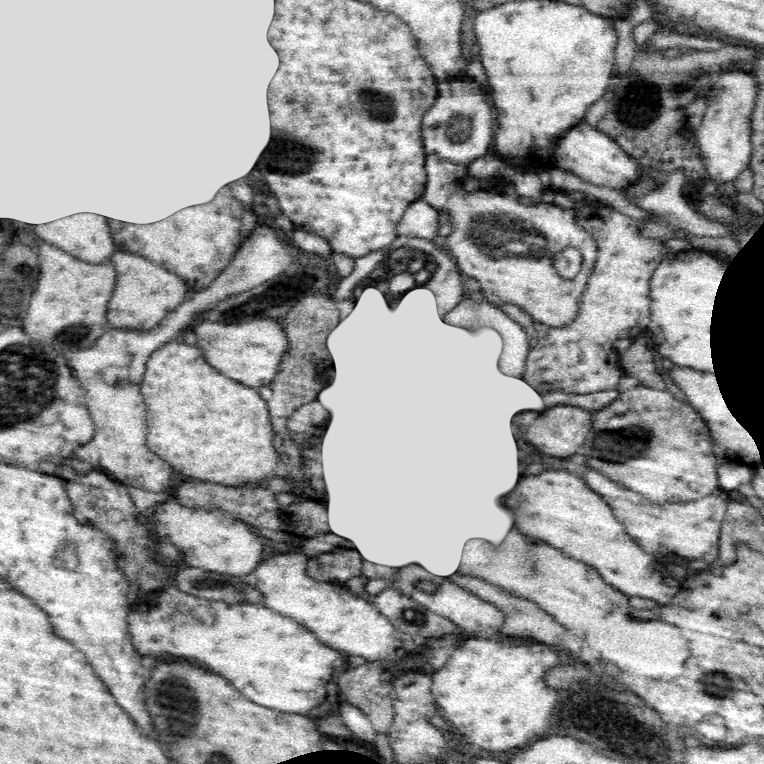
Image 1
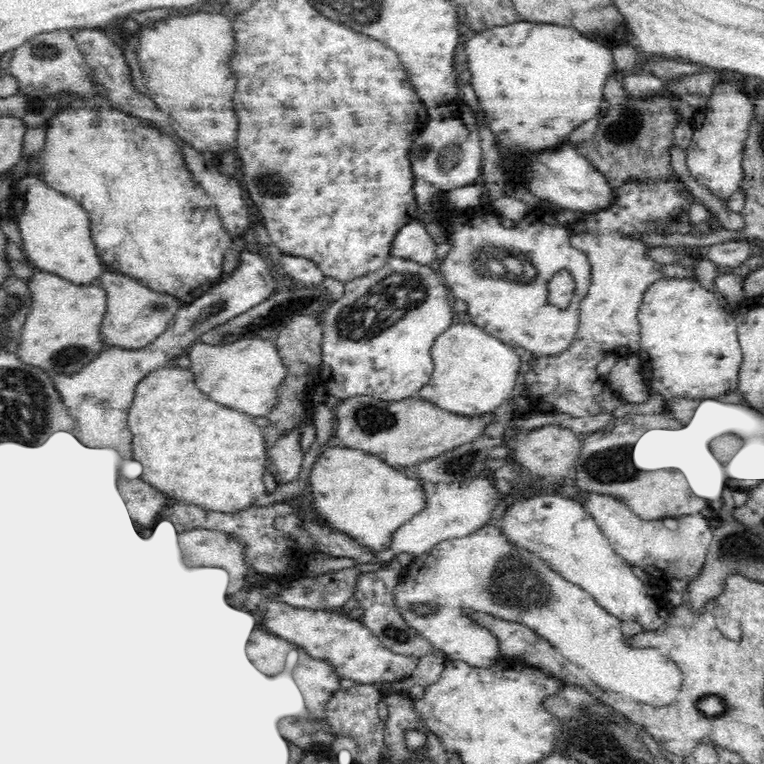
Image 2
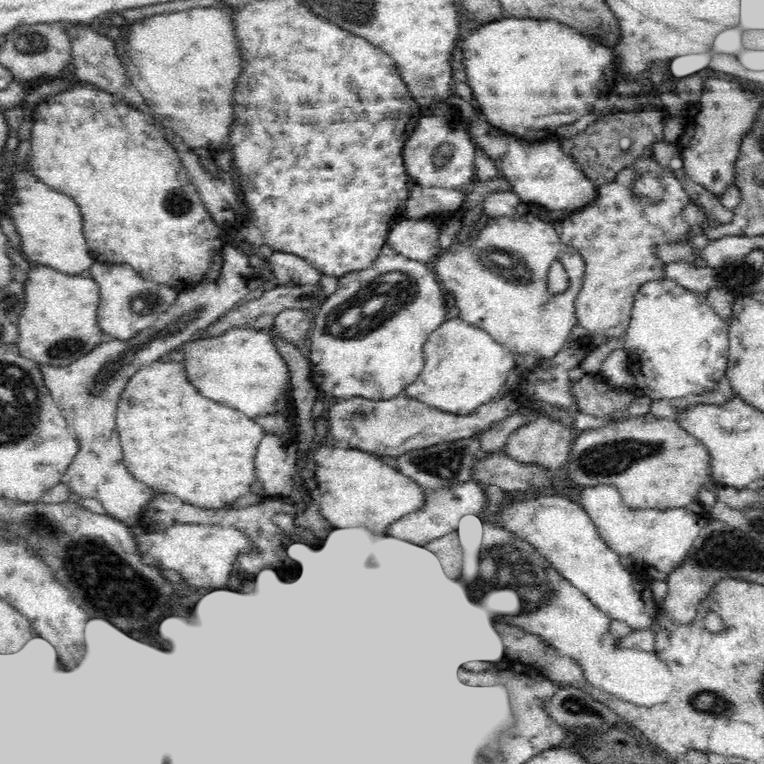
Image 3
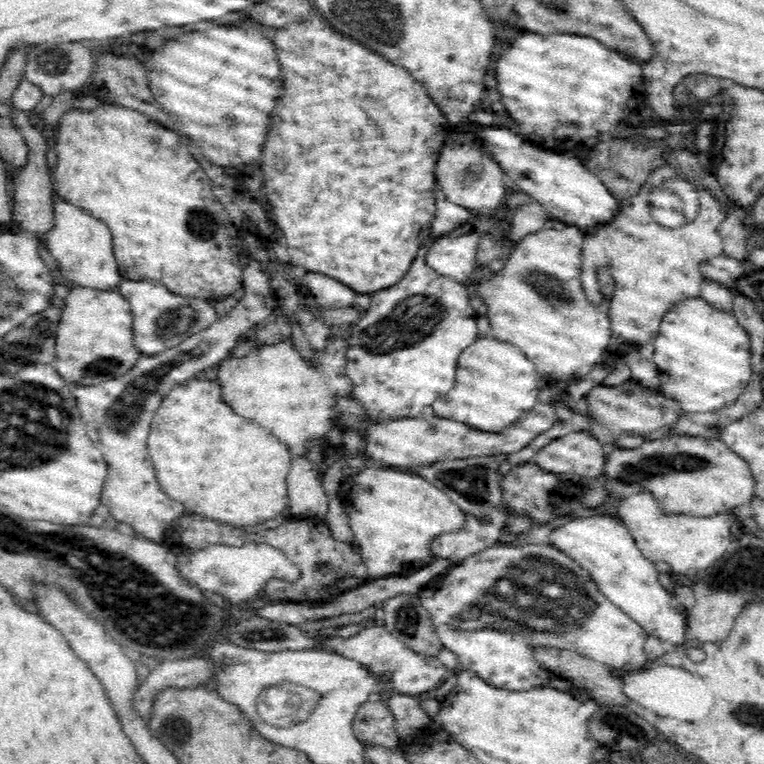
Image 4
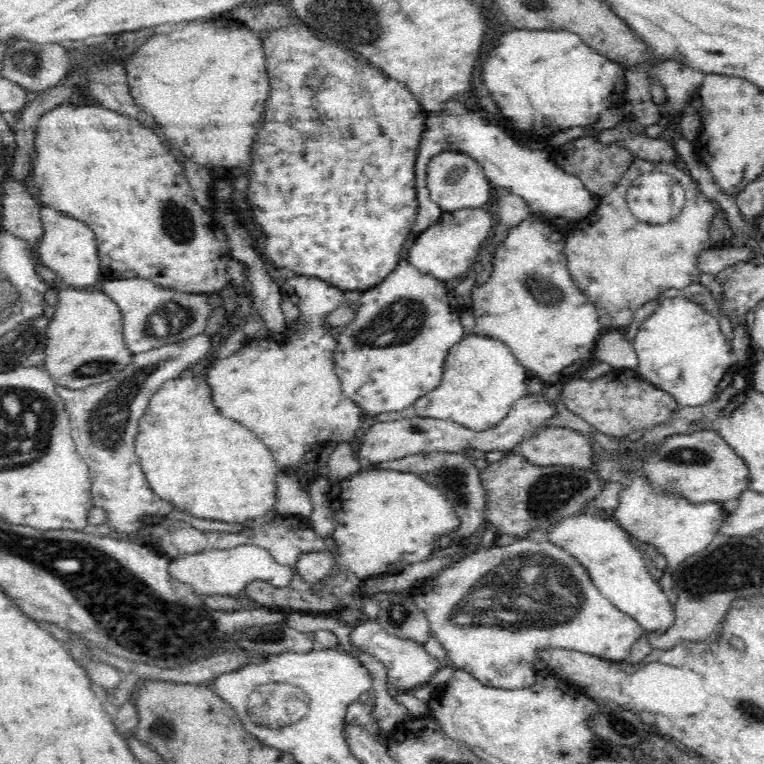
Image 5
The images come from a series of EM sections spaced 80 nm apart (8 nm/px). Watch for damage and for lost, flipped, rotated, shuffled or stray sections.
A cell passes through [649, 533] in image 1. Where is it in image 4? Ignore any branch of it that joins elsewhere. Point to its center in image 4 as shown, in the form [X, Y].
[689, 544]

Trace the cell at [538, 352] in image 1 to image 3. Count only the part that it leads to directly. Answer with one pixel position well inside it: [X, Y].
[618, 237]

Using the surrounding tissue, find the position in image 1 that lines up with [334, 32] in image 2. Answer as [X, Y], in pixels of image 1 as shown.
[349, 8]

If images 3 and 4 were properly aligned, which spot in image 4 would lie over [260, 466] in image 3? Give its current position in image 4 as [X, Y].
[290, 486]

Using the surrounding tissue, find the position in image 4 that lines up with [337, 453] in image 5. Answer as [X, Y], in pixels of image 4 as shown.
[352, 454]

